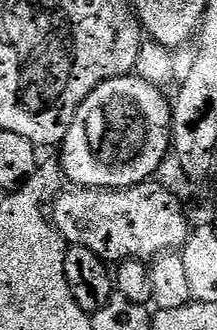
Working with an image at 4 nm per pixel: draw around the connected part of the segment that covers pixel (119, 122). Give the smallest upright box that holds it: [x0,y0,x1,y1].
[58,73,172,190]

